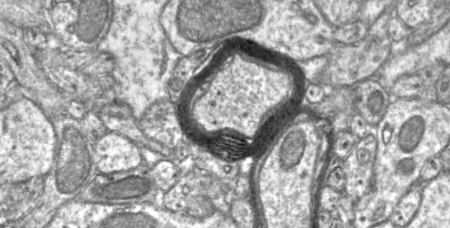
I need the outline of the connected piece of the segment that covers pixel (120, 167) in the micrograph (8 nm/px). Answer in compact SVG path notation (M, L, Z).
M108 131L99 138L94 153L101 174L132 170L143 163L140 147L117 132Z

